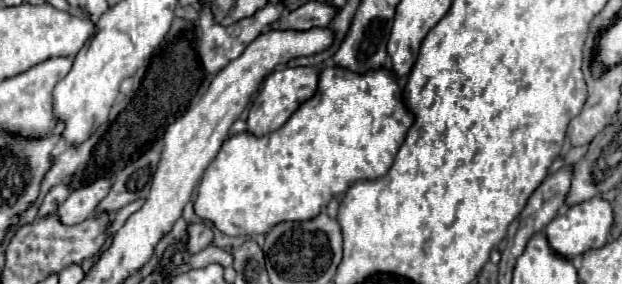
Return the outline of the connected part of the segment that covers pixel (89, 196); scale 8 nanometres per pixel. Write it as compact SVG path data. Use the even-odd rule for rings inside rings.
M100 178L94 180L92 184L74 190L64 204L58 206L56 216L60 218L60 222L64 222L66 226L74 226L78 222L84 222L86 218L90 218L98 206L98 202L108 194L110 190L110 182Z

